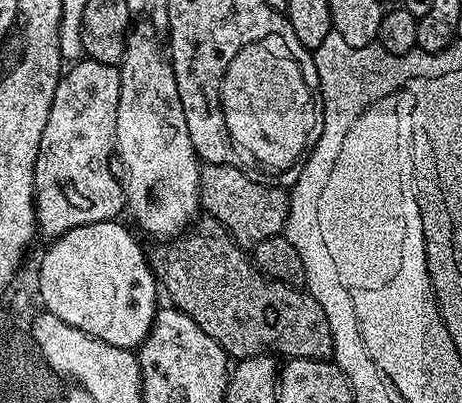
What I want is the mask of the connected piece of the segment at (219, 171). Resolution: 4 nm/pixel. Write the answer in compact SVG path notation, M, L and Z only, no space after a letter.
M203 164L198 170L198 200L201 208L217 219L237 244L253 247L283 232L290 198L285 188L273 184L257 185L244 170L238 168L237 164Z

